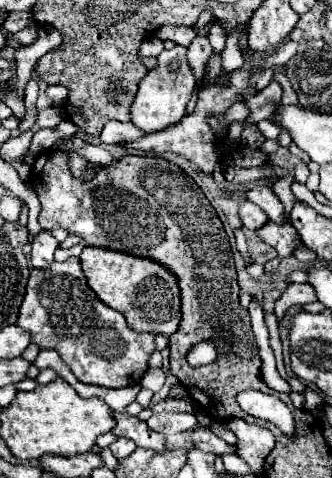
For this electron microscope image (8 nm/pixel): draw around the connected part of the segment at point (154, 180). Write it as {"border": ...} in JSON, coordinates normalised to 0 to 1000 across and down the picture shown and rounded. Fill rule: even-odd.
{"border":[[[133,318],[108,326],[108,339],[96,343],[90,360],[90,389],[108,397],[127,439],[114,452],[114,464],[139,481],[193,477],[211,490],[241,494],[259,510],[337,519],[361,527],[392,527],[410,536],[440,540],[476,540],[494,548],[536,582],[548,603],[548,640],[554,640],[554,665],[542,674],[542,690],[512,703],[512,782],[536,791],[542,803],[566,808],[572,824],[614,820],[627,824],[645,845],[633,866],[663,870],[669,849],[669,874],[693,874],[705,866],[735,866],[723,849],[711,845],[711,828],[741,816],[789,816],[813,820],[789,795],[783,795],[783,745],[777,724],[765,715],[765,699],[753,686],[753,661],[741,644],[723,644],[717,636],[717,594],[711,594],[711,565],[705,544],[693,527],[693,506],[675,485],[675,473],[614,410],[614,402],[596,393],[596,385],[530,343],[518,343],[500,331],[476,326],[367,326],[349,343],[307,347],[283,372],[241,377],[217,368],[211,339],[193,322],[175,318]],[[639,707],[657,724],[657,749],[645,762],[584,770],[560,757],[560,736],[590,715]]]}

